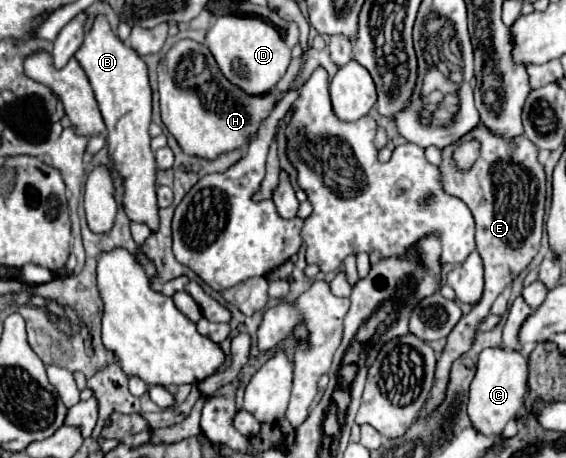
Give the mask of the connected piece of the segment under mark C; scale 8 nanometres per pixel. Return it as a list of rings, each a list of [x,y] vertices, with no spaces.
[[[484,349],[480,353],[478,371],[470,385],[468,415],[476,431],[482,435],[502,435],[510,419],[518,419],[524,411],[524,397],[528,393],[528,361],[518,351]]]

